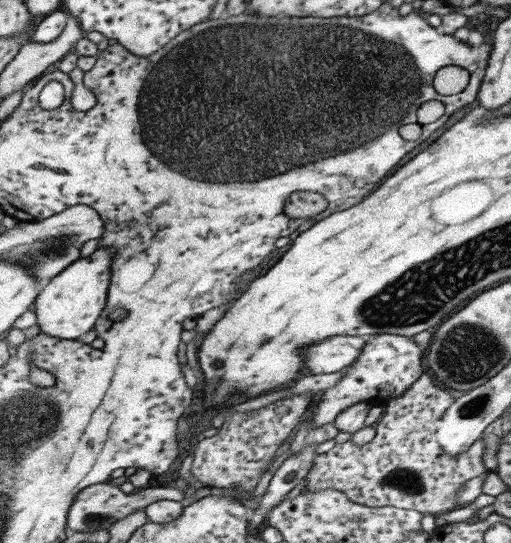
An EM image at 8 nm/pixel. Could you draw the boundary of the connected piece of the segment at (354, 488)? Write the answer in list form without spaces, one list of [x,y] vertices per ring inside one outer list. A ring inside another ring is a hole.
[[[423,373],[408,388],[408,393],[404,393],[404,397],[394,398],[386,404],[386,414],[376,424],[374,441],[359,446],[348,440],[316,456],[302,492],[339,489],[350,501],[360,505],[390,505],[432,515],[458,508],[461,487],[467,481],[485,475],[488,469],[484,465],[487,443],[482,438],[460,455],[448,455],[442,445],[442,419],[448,409],[456,404],[456,399],[453,391],[434,385],[432,377]]]

